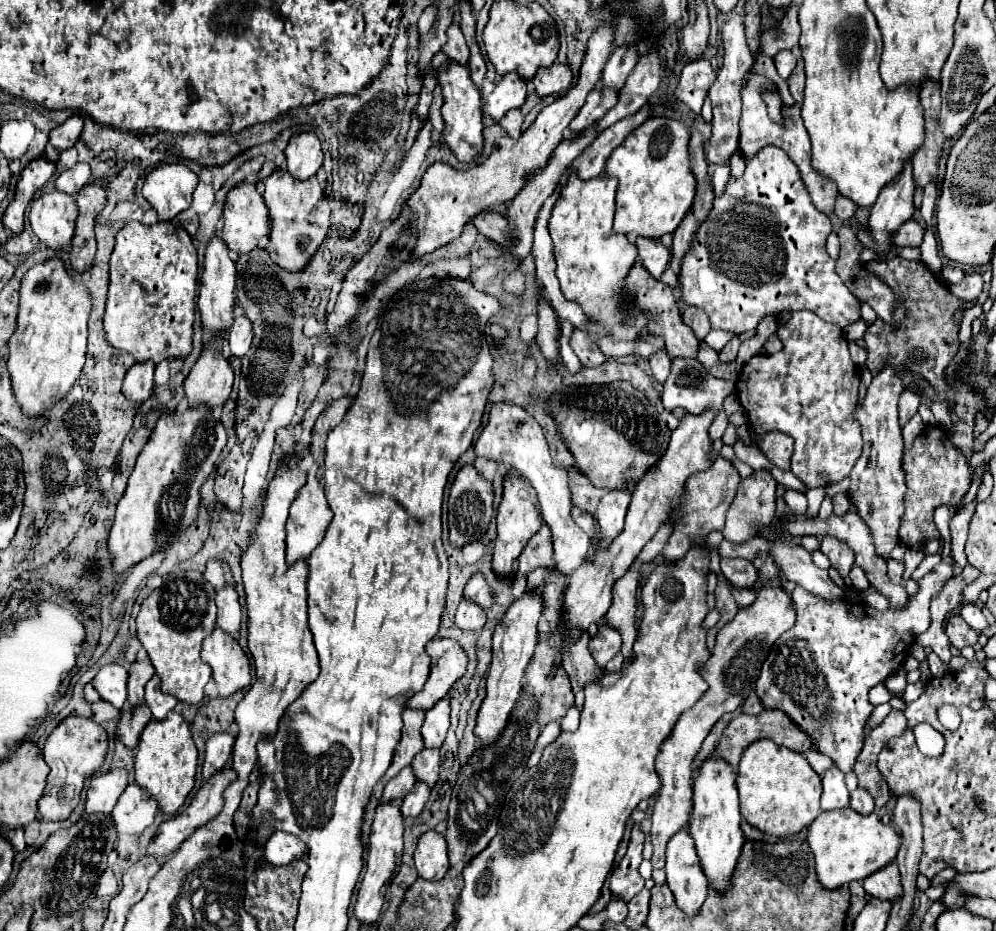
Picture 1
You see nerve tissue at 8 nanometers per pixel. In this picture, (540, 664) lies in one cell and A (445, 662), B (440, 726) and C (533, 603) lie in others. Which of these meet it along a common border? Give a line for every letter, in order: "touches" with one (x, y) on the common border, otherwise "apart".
A: apart
B: apart
C: touches (530, 662)

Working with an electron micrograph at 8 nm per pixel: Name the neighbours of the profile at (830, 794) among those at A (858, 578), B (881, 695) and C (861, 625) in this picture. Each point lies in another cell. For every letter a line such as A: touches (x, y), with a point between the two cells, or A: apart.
A: apart
B: apart
C: touches (839, 769)

